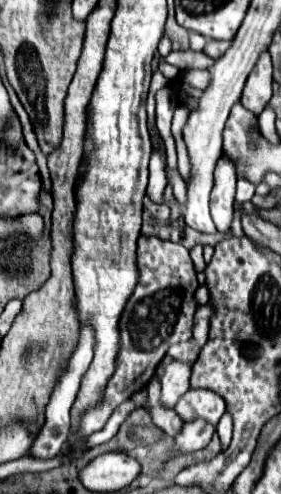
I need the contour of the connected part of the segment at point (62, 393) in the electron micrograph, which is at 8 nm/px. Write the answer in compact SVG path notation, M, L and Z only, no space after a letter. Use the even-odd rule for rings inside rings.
M82 327L80 329L78 347L76 347L76 351L70 357L66 371L60 375L60 379L56 383L56 389L52 393L52 399L50 399L50 403L46 407L44 429L38 435L38 439L34 441L34 445L32 445L32 455L38 457L38 459L52 459L52 457L56 457L62 451L62 447L66 445L66 441L68 441L68 433L70 433L70 407L72 407L72 403L76 399L76 393L80 389L80 379L86 373L88 365L92 363L92 345L94 345L94 331L90 327Z

